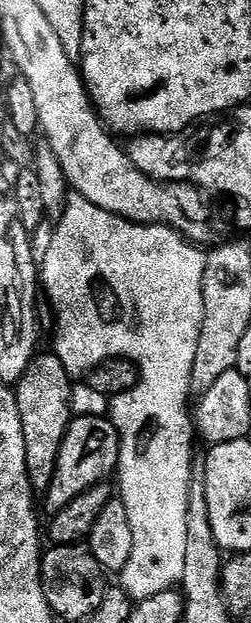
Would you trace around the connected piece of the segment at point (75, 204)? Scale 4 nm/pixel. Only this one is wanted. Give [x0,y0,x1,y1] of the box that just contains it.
[39,194,206,601]

